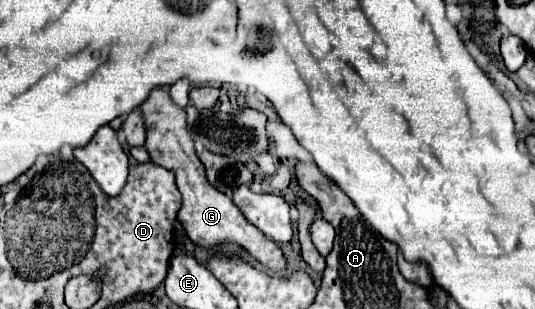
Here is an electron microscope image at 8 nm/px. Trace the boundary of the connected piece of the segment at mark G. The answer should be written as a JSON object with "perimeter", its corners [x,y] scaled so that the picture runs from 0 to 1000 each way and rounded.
{"perimeter":[[[290,288],[260,353],[267,359],[267,379],[271,379],[271,411],[275,411],[271,476],[282,502],[282,521],[301,534],[305,547],[323,553],[331,573],[331,612],[338,618],[338,638],[342,638],[331,715],[342,722],[350,767],[383,806],[394,806],[417,780],[447,786],[454,806],[462,806],[480,845],[488,845],[503,871],[510,871],[510,877],[533,871],[533,832],[529,832],[521,793],[510,786],[507,773],[499,773],[480,735],[462,722],[462,709],[432,657],[432,644],[391,599],[379,528],[372,521],[361,450],[350,424],[350,398],[346,398],[350,366],[335,340],[323,333],[316,301],[308,288]]]}

